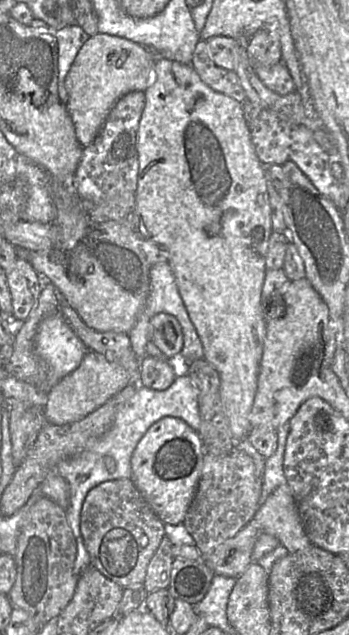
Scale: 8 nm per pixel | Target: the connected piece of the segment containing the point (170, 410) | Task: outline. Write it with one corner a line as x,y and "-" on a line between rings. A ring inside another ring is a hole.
187,373
177,376
173,383
162,391
135,385
133,395
123,404
120,404
112,426
81,453
58,463
58,471
68,482
70,488
70,503
65,512
77,543
77,555
74,564
75,574
81,575
91,566
90,555
85,547
80,529
81,509
88,492
105,481
132,477
132,454
147,430
161,418
167,416
179,418
199,433
201,418
198,395
198,388

